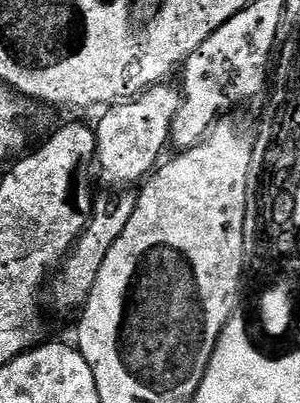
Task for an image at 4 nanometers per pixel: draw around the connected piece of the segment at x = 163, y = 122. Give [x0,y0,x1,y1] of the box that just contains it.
[96,83,181,187]

